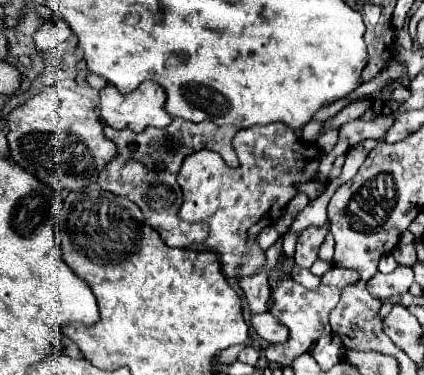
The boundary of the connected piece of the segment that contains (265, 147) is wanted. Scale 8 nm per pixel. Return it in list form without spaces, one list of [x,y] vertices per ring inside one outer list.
[[[281,122],[241,130],[233,138],[233,146],[239,168],[229,168],[217,152],[199,150],[185,158],[177,182],[183,190],[181,220],[203,220],[211,226],[205,246],[219,254],[223,274],[239,280],[255,274],[263,266],[265,254],[255,246],[257,234],[279,220],[287,202],[297,194],[297,182],[315,178],[321,154],[317,146],[297,138],[293,130]]]

